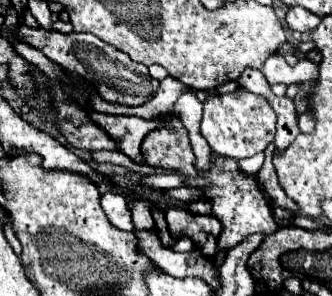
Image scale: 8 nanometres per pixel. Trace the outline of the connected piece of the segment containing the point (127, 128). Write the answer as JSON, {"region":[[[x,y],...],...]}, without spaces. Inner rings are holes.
{"region":[[[90,112],[92,120],[104,128],[120,146],[120,150],[130,156],[134,162],[142,162],[140,156],[140,142],[142,138],[156,128],[156,122],[144,120],[144,118],[134,118],[134,116],[110,116],[110,114],[100,114],[100,112]]]}

